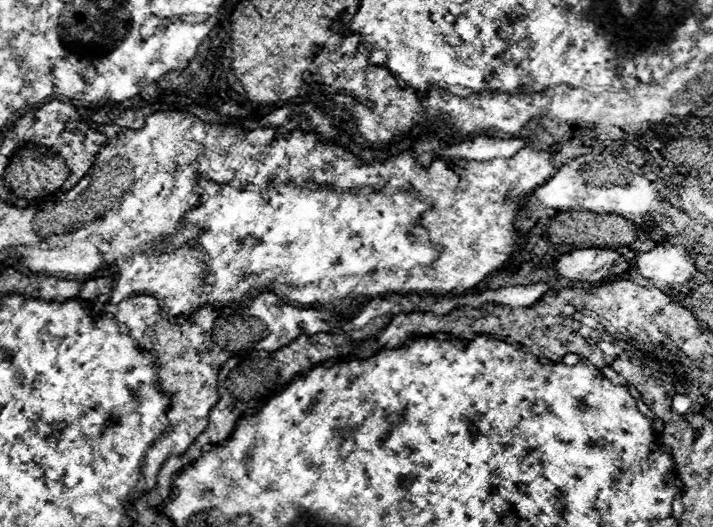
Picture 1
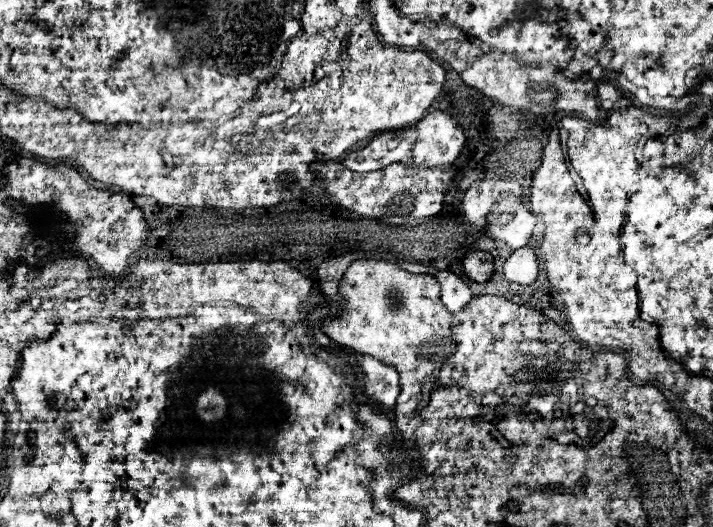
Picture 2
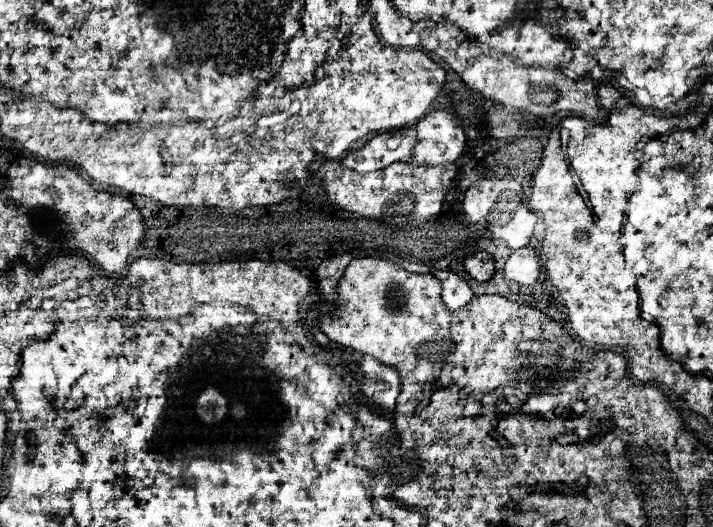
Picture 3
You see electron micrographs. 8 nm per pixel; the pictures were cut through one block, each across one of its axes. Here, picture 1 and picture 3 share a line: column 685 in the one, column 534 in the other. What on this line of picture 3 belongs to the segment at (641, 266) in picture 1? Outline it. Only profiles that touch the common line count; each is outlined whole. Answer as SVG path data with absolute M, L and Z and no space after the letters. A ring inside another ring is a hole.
M524 246L512 252L512 256L504 264L506 278L520 282L520 284L528 284L528 286L538 282L540 270L542 270L542 260L532 246Z

